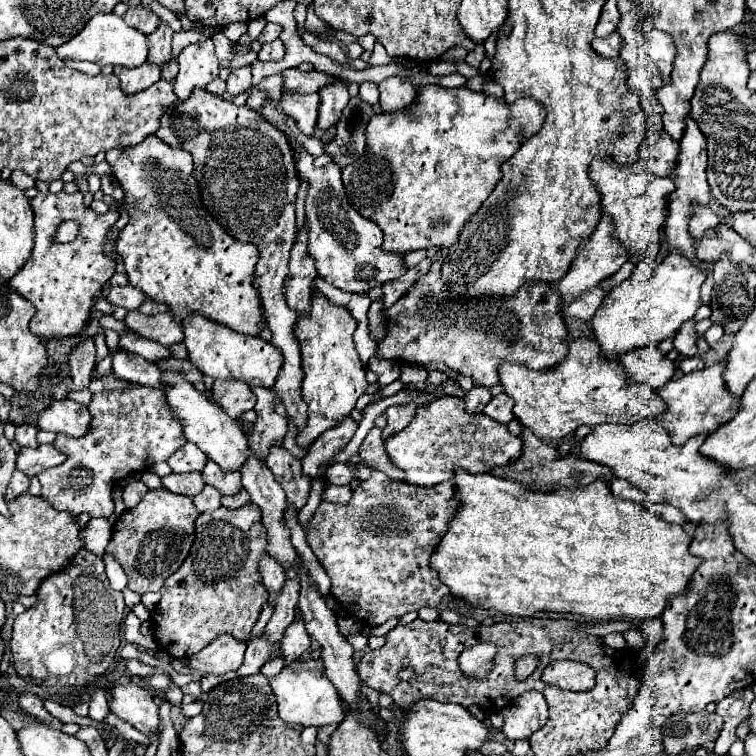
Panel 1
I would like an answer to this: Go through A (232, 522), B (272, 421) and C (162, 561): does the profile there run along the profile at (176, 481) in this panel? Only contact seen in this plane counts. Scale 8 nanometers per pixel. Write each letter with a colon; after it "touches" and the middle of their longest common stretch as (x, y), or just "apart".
A: apart
B: apart
C: touches (177, 493)

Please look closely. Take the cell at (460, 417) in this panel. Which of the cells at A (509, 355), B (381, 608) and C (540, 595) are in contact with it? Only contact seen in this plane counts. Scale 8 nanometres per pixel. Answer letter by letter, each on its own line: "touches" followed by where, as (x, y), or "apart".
A: apart
B: touches (427, 486)
C: touches (468, 472)

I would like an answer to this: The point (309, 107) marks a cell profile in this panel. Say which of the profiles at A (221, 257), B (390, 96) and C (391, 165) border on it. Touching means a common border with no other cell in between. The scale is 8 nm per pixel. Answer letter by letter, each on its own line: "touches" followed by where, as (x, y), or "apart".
A: apart
B: apart
C: apart

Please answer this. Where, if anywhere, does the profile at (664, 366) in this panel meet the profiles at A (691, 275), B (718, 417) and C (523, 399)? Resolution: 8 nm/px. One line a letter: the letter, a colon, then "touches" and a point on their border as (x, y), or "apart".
A: touches (638, 348)
B: touches (667, 383)
C: touches (623, 370)

